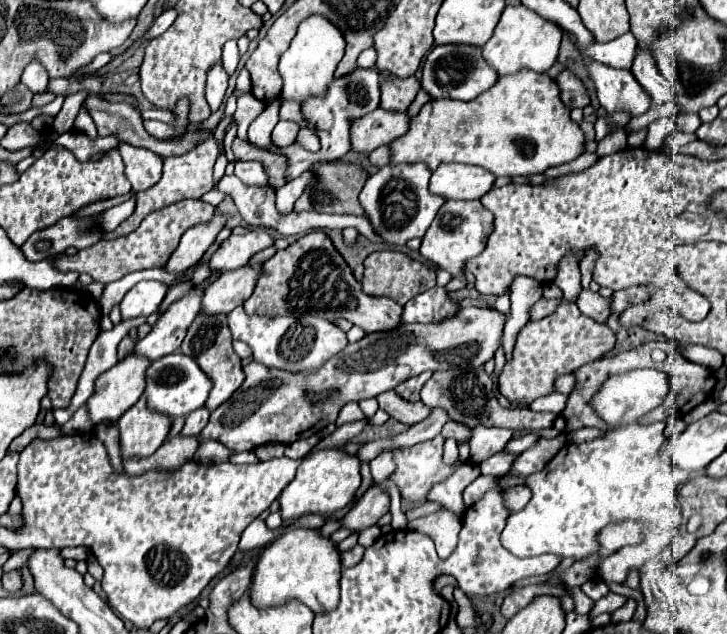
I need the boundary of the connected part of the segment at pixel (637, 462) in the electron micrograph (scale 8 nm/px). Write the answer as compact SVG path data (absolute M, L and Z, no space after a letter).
M633 369L627 373L609 375L599 391L591 397L591 409L607 423L607 429L603 429L603 435L593 441L583 443L567 443L561 447L555 457L545 465L543 471L533 473L529 477L515 477L513 479L500 479L499 487L508 489L516 482L524 482L531 491L531 501L515 515L509 515L507 525L501 533L501 545L513 553L515 557L535 557L535 555L557 555L561 559L573 559L583 561L591 555L599 555L601 545L597 541L597 535L601 529L605 529L609 523L621 523L621 521L639 521L645 525L643 541L639 545L627 545L623 549L617 549L617 553L611 553L607 557L599 559L599 565L595 567L597 578L613 583L623 583L631 569L641 569L651 557L659 555L675 537L679 537L681 531L681 519L683 513L679 509L677 501L677 481L671 477L671 469L661 469L661 457L659 447L665 441L665 423L651 423L641 425L639 419L649 413L651 409L659 407L667 395L667 375L657 369Z

